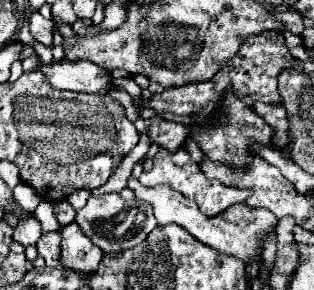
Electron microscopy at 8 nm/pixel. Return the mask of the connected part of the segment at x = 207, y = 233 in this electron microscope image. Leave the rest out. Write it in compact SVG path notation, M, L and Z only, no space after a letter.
M131 176L127 187L135 193L137 199L145 199L145 201L149 201L153 205L153 211L155 211L155 217L157 217L159 225L177 223L183 229L187 229L193 237L197 237L201 243L209 245L211 249L215 249L215 251L219 251L223 255L237 257L243 263L259 261L259 265L263 265L263 241L277 227L277 219L269 211L265 211L265 209L253 209L251 211L245 203L237 203L237 205L231 205L225 213L219 213L217 217L207 217L207 215L203 215L199 211L195 201L181 197L181 193L169 189L167 185L143 187L139 183L139 179Z

